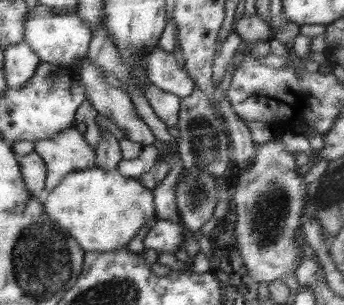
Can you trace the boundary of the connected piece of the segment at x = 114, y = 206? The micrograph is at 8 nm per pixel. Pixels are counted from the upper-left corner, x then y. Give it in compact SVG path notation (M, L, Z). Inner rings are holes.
M94 167L71 172L56 188L44 193L41 198L44 212L59 227L63 227L84 251L111 252L125 248L141 228L151 227L157 222L153 192L147 190L138 179L121 176L116 170L105 171Z

